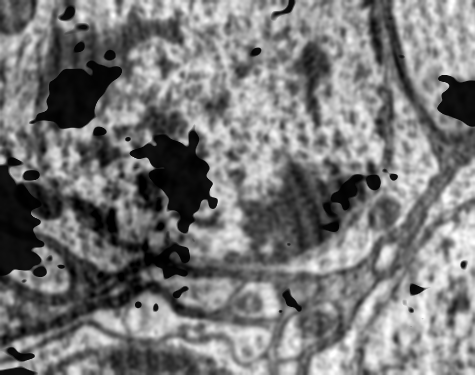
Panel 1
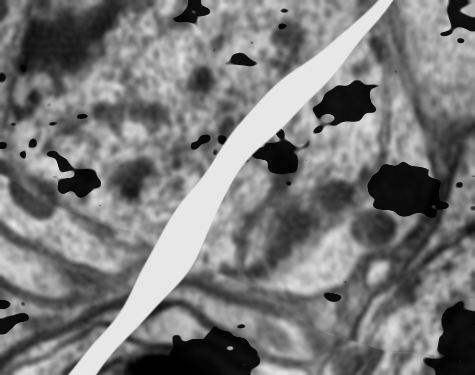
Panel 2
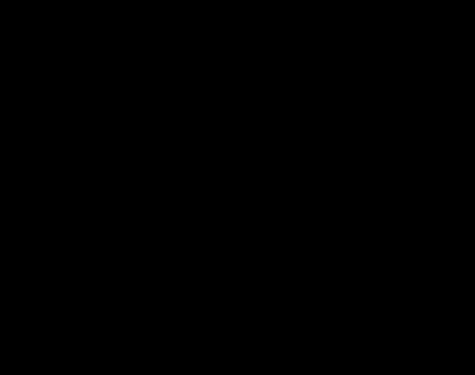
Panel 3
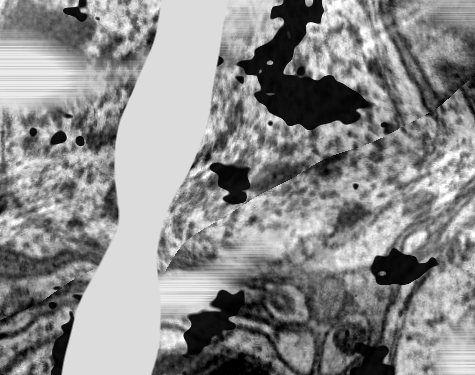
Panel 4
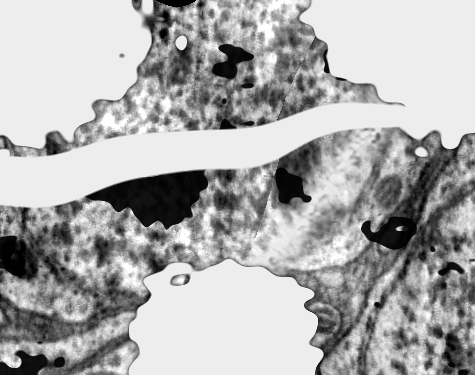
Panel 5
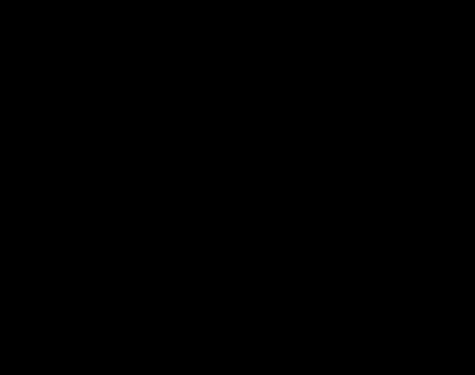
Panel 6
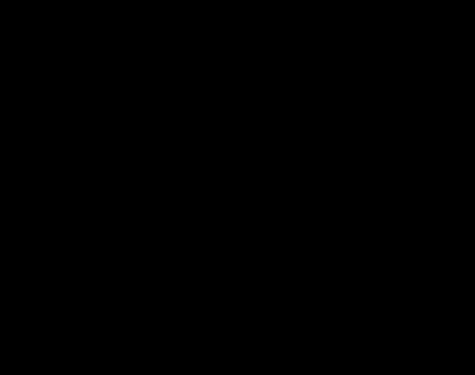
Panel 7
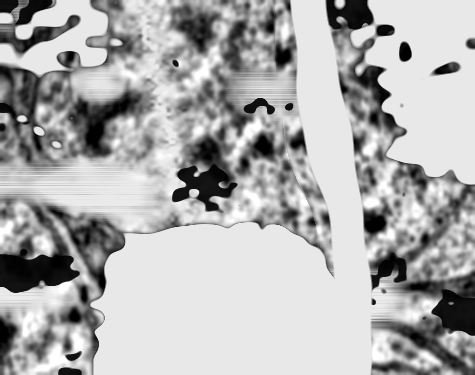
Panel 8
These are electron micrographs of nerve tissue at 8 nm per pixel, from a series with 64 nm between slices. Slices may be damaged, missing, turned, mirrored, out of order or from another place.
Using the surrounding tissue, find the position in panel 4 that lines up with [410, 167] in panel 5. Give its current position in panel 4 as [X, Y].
[446, 185]

